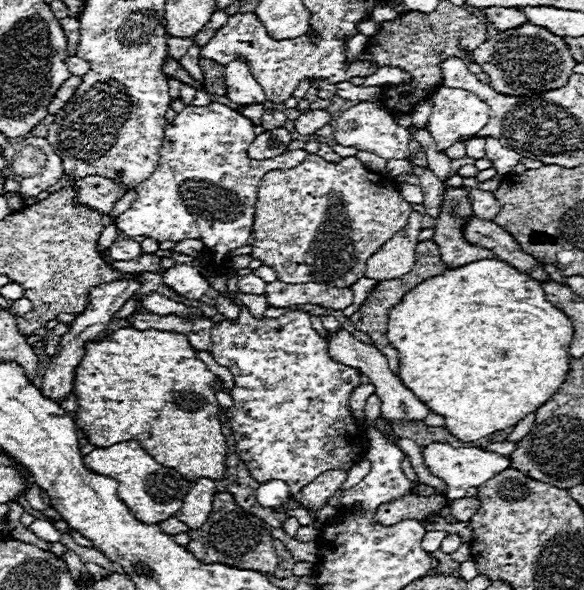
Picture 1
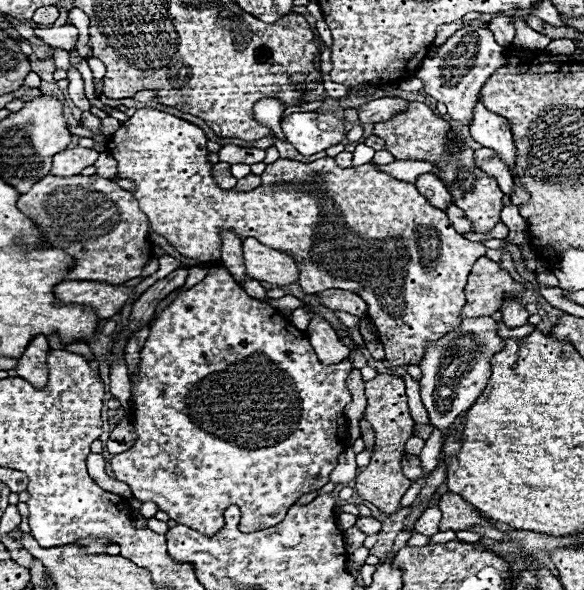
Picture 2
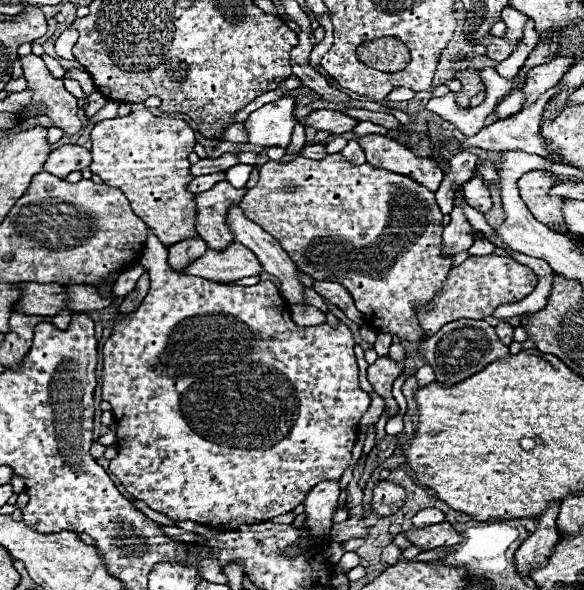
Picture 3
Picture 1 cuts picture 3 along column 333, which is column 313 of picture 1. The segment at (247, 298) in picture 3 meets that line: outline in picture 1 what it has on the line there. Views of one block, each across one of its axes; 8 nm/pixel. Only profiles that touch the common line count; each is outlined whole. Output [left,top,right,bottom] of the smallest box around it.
[212,304,364,494]

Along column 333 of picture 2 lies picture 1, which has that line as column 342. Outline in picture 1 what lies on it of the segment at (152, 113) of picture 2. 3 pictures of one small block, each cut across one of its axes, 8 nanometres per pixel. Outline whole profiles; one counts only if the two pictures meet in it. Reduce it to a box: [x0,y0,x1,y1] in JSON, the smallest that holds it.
[250,154,412,288]

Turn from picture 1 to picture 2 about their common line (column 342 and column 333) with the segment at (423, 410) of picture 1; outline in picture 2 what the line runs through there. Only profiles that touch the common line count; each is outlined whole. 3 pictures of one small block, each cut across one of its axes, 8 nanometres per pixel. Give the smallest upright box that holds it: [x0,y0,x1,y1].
[306,312,350,364]

